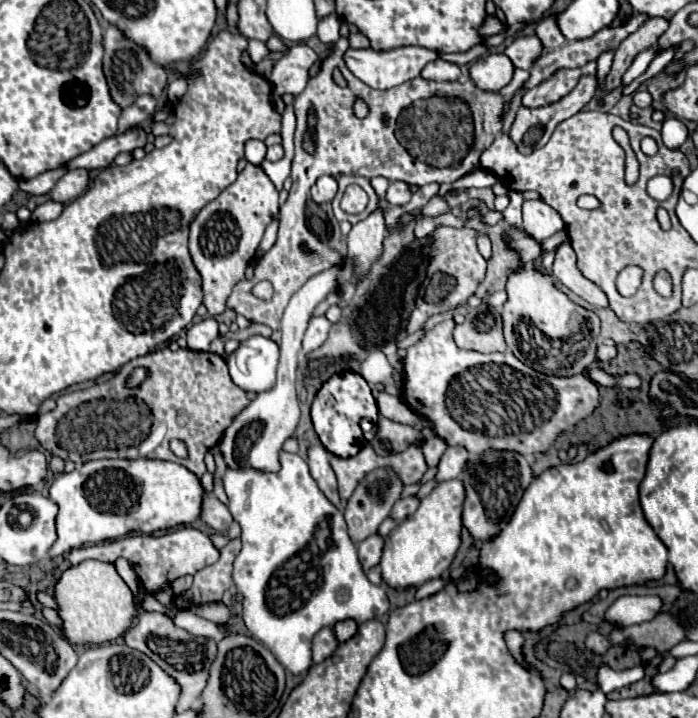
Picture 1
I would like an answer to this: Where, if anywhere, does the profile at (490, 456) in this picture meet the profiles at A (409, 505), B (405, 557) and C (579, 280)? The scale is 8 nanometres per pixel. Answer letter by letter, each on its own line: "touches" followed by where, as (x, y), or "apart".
A: apart
B: touches (462, 500)
C: apart

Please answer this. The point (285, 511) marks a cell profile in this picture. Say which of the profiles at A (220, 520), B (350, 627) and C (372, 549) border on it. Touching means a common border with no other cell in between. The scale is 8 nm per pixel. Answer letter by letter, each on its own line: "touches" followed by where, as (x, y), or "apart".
A: touches (229, 512)
B: touches (346, 619)
C: touches (359, 558)

